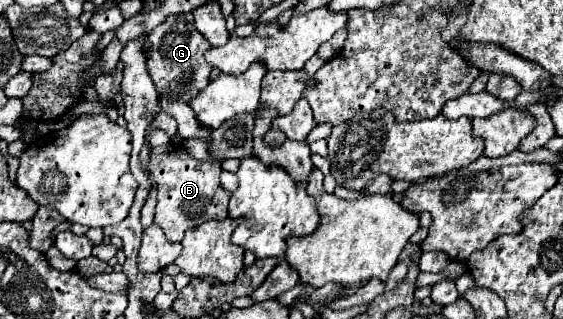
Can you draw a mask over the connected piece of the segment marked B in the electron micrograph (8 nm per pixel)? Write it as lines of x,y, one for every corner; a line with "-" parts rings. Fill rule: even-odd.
163,144
151,148
149,174
157,184
155,224
163,228
169,242
181,242
187,228
207,220
225,220
229,192
221,188
221,162
195,160
181,144

